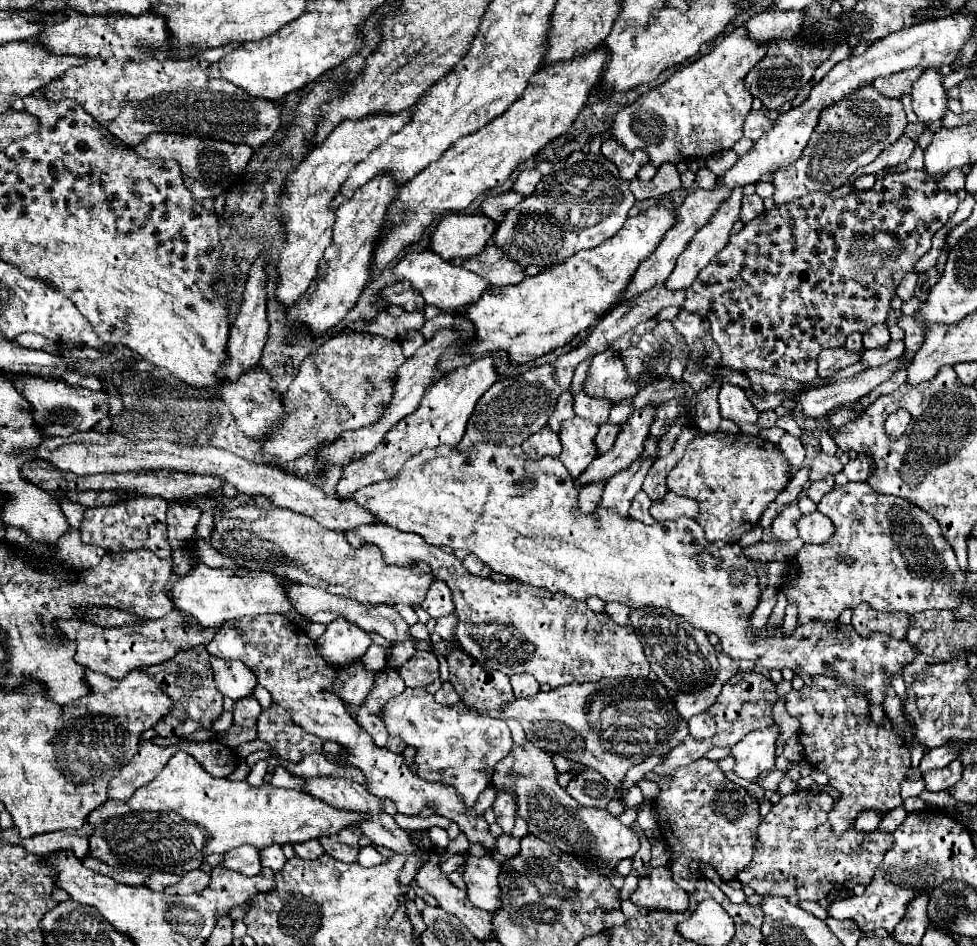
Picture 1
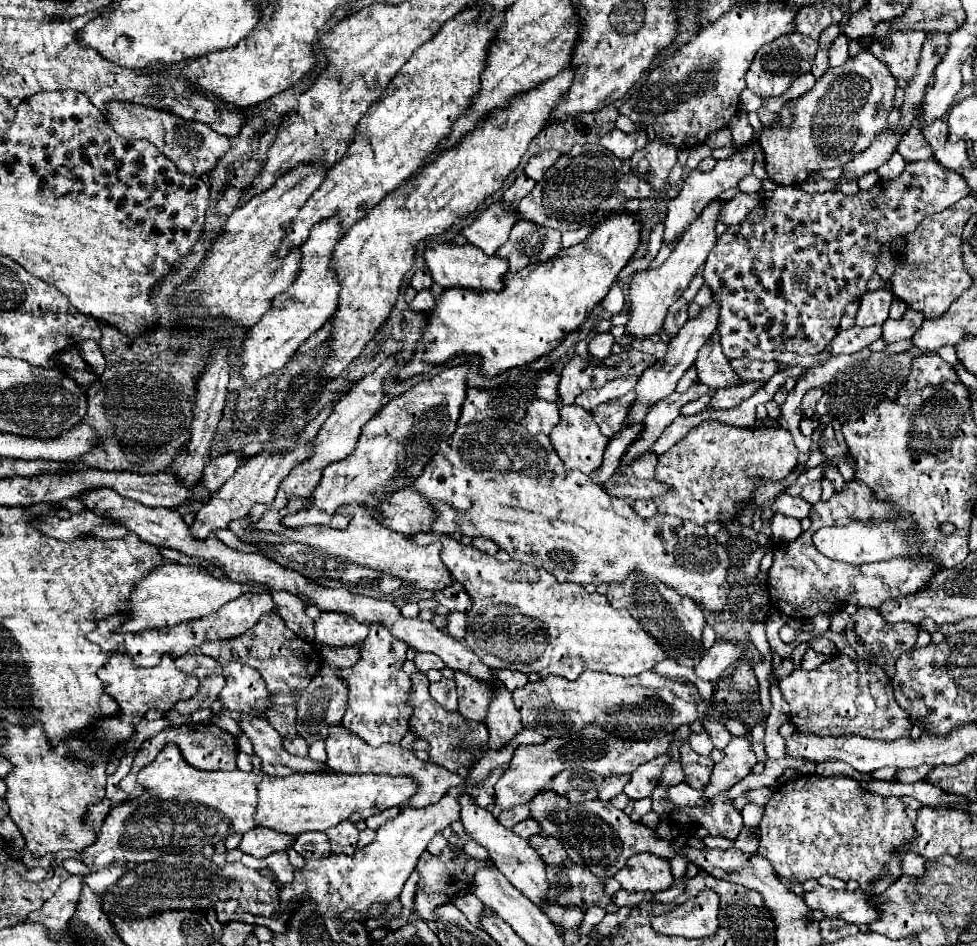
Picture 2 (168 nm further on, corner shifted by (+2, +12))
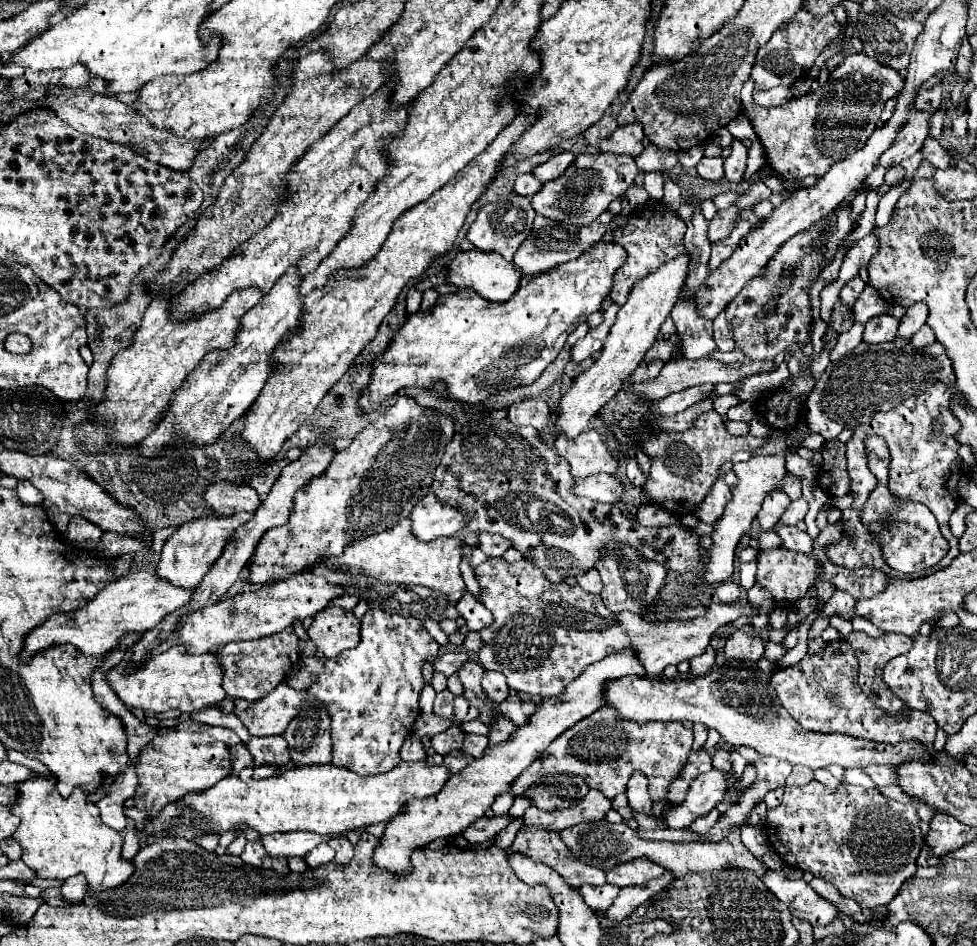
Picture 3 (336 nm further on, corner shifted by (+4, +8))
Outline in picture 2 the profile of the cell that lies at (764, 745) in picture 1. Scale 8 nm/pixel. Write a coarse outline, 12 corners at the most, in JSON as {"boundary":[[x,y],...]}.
{"boundary":[[748,735],[732,737],[706,797],[730,789],[758,763]]}

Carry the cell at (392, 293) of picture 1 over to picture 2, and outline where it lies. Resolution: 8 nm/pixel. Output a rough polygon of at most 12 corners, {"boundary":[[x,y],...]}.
{"boundary":[[428,269],[416,271],[410,287],[416,291],[432,285]]}

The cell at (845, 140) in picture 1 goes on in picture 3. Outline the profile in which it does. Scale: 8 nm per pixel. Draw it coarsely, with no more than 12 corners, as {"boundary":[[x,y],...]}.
{"boundary":[[858,53],[744,115],[786,181],[862,149],[904,77]]}

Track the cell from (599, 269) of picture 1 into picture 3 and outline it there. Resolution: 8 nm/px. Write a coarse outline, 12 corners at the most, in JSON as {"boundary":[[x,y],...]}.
{"boundary":[[626,251],[472,289],[406,317],[356,405],[446,383],[480,403],[534,383],[600,309]]}

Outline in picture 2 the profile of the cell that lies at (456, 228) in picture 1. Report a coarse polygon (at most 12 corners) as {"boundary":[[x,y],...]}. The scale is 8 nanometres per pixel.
{"boundary":[[492,203],[462,229],[486,255],[506,243],[516,203]]}

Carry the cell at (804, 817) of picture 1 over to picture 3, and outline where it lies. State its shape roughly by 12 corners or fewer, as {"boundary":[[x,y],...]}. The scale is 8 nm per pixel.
{"boundary":[[818,781],[768,811],[776,853],[860,909],[924,847],[914,805]]}

